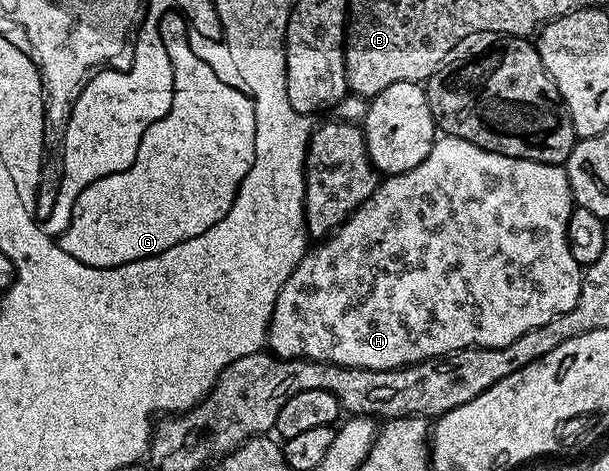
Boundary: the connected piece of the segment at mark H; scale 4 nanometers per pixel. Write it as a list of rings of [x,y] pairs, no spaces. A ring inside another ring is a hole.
[[[437,136],[430,147],[430,155],[426,155],[418,167],[410,167],[410,171],[405,173],[385,176],[370,197],[333,233],[317,240],[304,254],[298,267],[294,267],[290,279],[286,279],[278,291],[272,321],[268,324],[267,348],[277,357],[286,359],[328,361],[331,365],[363,369],[400,369],[403,365],[416,365],[420,361],[432,361],[435,357],[447,357],[459,349],[506,347],[506,343],[514,343],[518,335],[526,335],[526,331],[534,331],[534,327],[542,327],[542,323],[550,323],[550,319],[566,315],[566,311],[578,303],[582,266],[574,259],[574,255],[570,255],[570,243],[566,239],[566,227],[573,208],[568,170],[564,165],[507,157],[486,151],[474,143],[466,143],[466,139]]]

